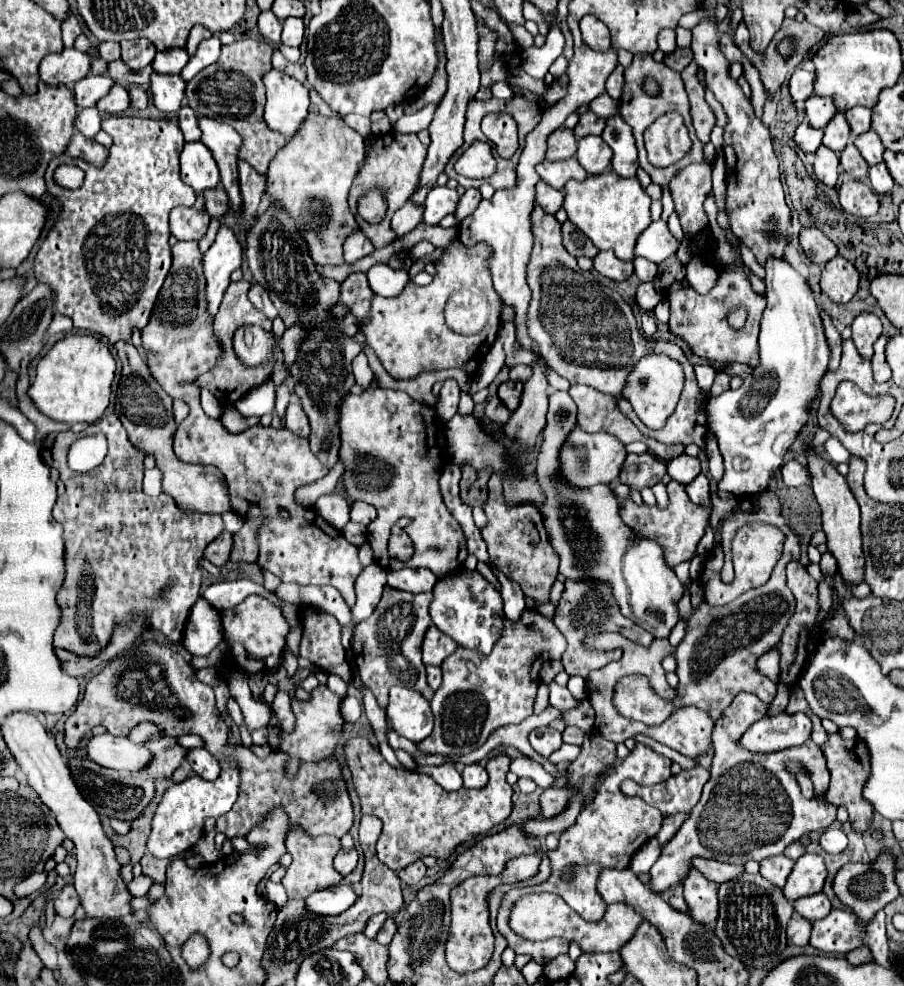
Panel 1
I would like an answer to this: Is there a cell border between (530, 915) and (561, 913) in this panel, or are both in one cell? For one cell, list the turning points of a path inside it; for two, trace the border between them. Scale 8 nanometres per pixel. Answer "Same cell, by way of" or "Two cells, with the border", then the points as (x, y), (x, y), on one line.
Same cell, by way of (543, 916)

